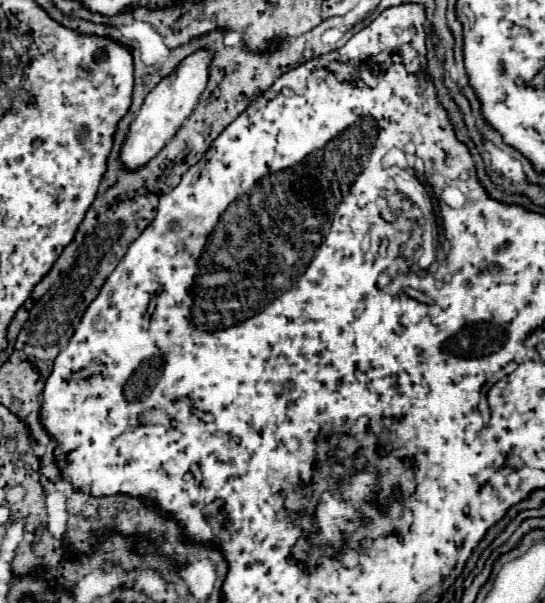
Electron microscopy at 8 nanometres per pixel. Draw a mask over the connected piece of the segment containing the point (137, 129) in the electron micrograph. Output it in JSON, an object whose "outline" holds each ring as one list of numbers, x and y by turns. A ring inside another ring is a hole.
{"outline":[[209,52,191,54,189,58,185,58,181,62,181,66,173,74,163,78,147,94,141,110,135,114,135,120,129,126,129,134,127,134,121,154,119,154,119,160,127,172,135,172,135,170,143,168,147,162,151,162,161,152,161,148,175,136,175,132,181,128,185,118,191,116,191,112,195,110,199,96,207,84,209,62,211,62]]}

